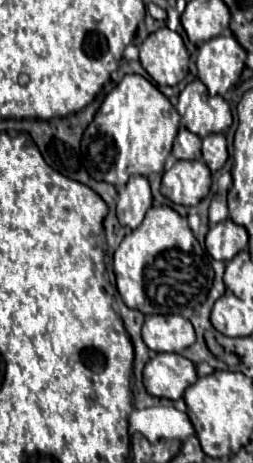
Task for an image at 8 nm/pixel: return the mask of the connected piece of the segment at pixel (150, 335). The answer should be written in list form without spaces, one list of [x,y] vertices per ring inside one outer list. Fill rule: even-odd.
[[[149,315],[143,323],[143,341],[157,353],[183,353],[193,345],[195,331],[181,315]]]

